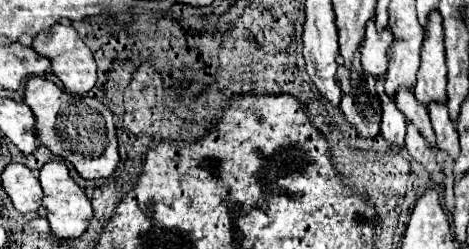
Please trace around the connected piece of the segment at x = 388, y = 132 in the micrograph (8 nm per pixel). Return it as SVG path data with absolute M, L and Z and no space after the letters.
M384 75L378 77L378 97L382 101L382 125L380 125L380 133L382 137L392 143L392 145L404 145L404 137L406 137L406 117L396 109L396 103L384 93Z

